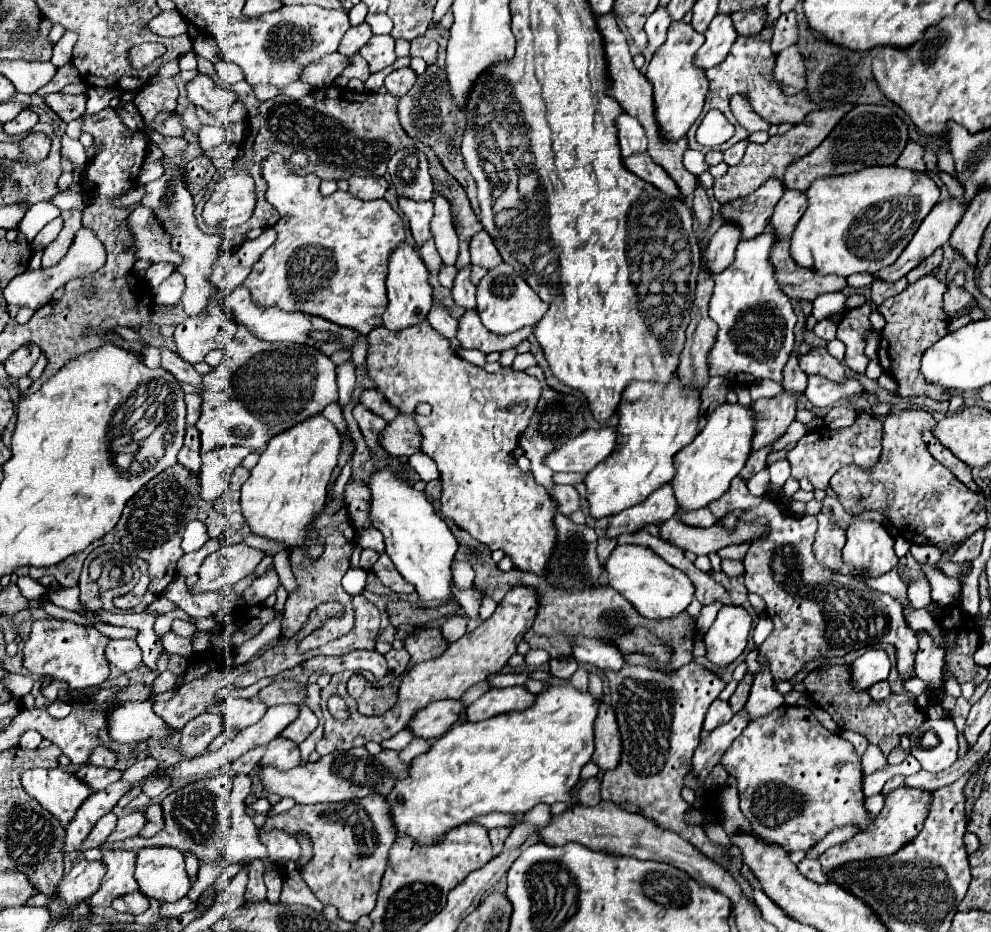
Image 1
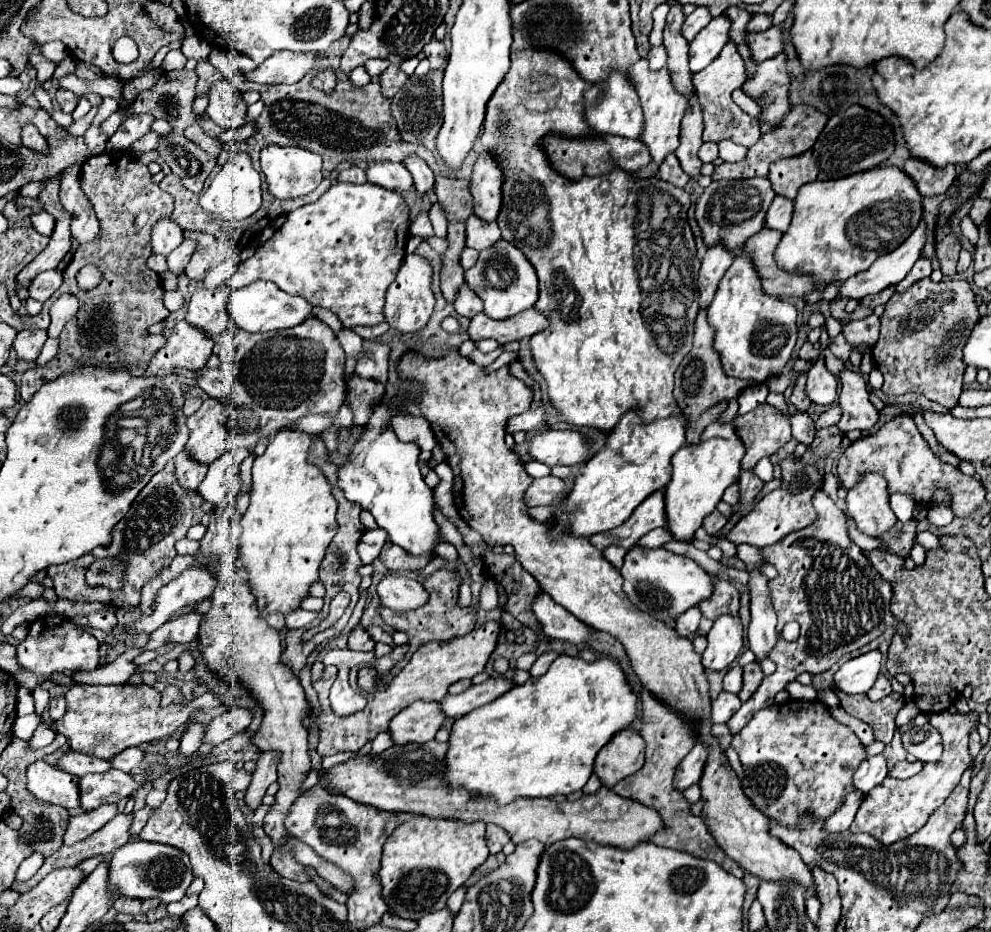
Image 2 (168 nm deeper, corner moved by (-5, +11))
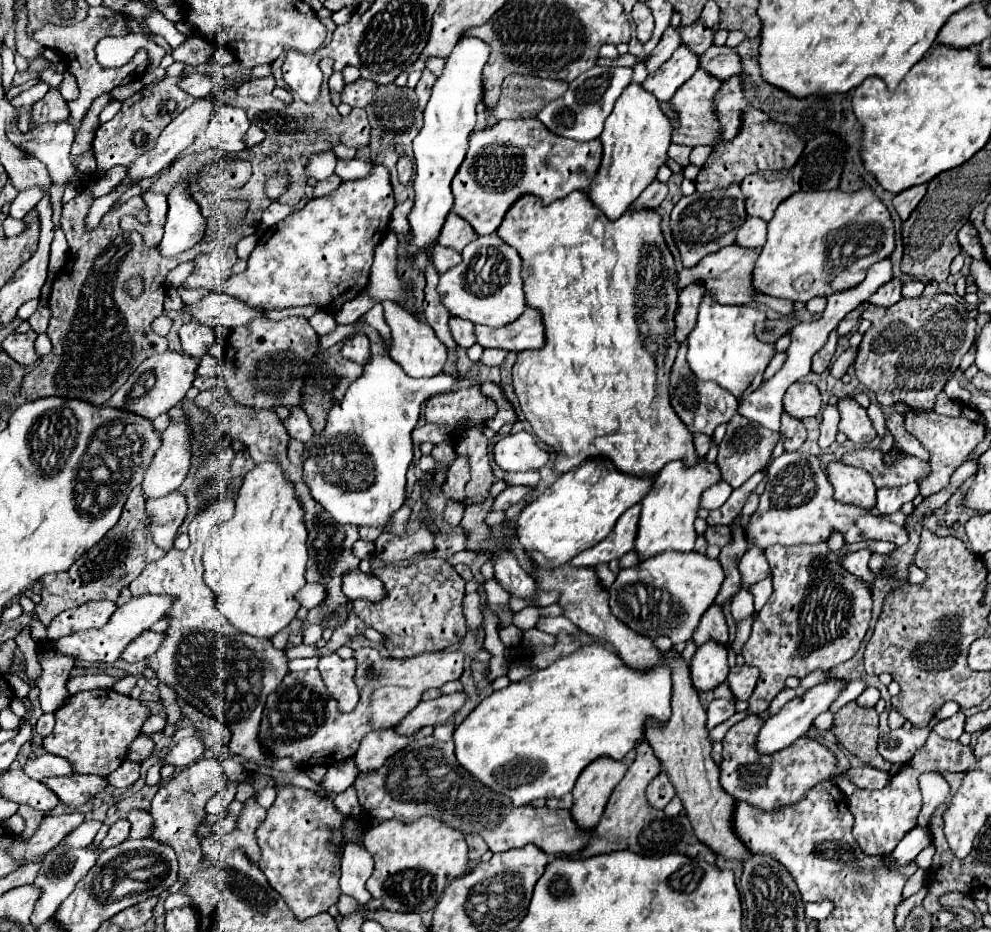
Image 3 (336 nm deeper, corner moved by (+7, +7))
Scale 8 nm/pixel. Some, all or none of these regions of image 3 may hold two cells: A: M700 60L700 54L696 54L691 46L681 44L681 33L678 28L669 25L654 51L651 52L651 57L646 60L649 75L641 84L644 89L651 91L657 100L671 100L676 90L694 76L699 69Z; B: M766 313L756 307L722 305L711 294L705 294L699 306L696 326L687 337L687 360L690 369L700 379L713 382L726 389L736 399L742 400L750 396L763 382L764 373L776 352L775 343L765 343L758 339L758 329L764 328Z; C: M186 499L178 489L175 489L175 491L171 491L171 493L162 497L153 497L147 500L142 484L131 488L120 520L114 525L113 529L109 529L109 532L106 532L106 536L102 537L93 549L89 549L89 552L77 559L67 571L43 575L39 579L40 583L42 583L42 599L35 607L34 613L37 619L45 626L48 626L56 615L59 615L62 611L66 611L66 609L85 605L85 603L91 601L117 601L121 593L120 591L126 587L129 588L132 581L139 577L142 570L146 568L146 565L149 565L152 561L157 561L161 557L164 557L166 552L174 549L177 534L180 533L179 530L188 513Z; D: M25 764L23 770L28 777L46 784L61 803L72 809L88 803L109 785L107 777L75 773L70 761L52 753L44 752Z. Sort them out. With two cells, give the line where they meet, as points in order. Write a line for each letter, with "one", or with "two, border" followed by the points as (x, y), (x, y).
A: two, border (680, 43), (655, 71), (649, 73)
B: one
C: two, border (147, 500), (145, 511), (150, 519), (152, 540), (165, 552)
D: two, border (75, 773), (50, 776), (42, 781)

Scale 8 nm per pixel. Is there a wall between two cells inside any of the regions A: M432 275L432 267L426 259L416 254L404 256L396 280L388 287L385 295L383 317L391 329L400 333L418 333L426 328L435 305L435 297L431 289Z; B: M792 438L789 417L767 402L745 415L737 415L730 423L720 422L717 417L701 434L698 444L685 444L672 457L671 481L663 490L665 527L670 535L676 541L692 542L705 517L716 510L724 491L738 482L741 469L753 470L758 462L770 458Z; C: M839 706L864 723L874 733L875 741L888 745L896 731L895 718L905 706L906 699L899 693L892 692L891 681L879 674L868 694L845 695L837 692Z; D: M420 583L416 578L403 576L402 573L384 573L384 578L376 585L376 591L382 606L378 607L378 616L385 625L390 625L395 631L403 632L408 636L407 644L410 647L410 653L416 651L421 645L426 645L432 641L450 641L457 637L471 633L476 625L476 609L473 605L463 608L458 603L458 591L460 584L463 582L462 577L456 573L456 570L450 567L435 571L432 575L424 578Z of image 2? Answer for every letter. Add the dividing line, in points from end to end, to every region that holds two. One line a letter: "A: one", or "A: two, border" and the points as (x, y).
A: one
B: two, border (733, 422), (733, 429), (745, 449), (740, 461), (741, 468)
C: two, border (891, 692), (875, 701), (869, 698), (867, 694)
D: two, border (421, 583), (428, 594), (428, 599), (420, 607), (408, 611), (394, 611), (382, 606)

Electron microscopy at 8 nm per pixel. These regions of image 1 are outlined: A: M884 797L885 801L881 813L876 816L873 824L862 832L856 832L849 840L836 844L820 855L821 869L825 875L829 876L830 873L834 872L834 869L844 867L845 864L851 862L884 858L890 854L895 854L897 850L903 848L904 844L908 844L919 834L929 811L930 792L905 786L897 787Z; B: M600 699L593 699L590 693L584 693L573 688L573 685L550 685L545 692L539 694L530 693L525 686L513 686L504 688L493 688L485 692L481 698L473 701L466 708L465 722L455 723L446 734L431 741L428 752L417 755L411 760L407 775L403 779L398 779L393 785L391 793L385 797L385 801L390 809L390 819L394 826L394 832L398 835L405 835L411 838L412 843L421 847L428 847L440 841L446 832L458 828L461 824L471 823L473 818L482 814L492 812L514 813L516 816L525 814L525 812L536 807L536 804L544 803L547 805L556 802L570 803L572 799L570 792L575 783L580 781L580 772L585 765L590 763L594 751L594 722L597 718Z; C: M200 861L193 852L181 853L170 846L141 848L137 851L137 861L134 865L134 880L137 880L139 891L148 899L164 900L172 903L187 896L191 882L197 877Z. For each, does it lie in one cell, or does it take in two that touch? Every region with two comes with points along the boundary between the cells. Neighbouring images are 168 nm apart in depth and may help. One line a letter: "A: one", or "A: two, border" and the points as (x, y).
A: one
B: two, border (536, 694), (534, 702), (524, 709), (498, 713), (478, 721), (467, 721)
C: two, border (184, 853), (184, 868), (191, 881)

